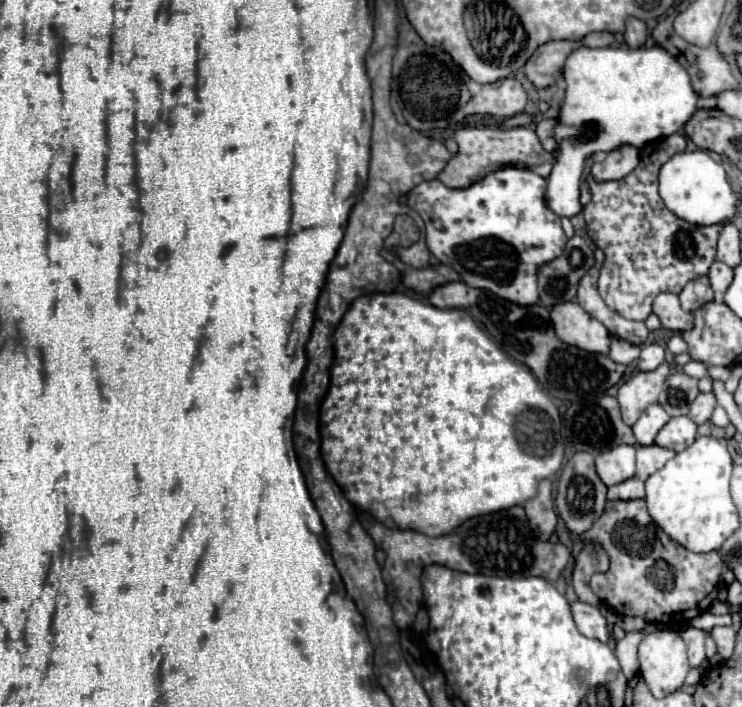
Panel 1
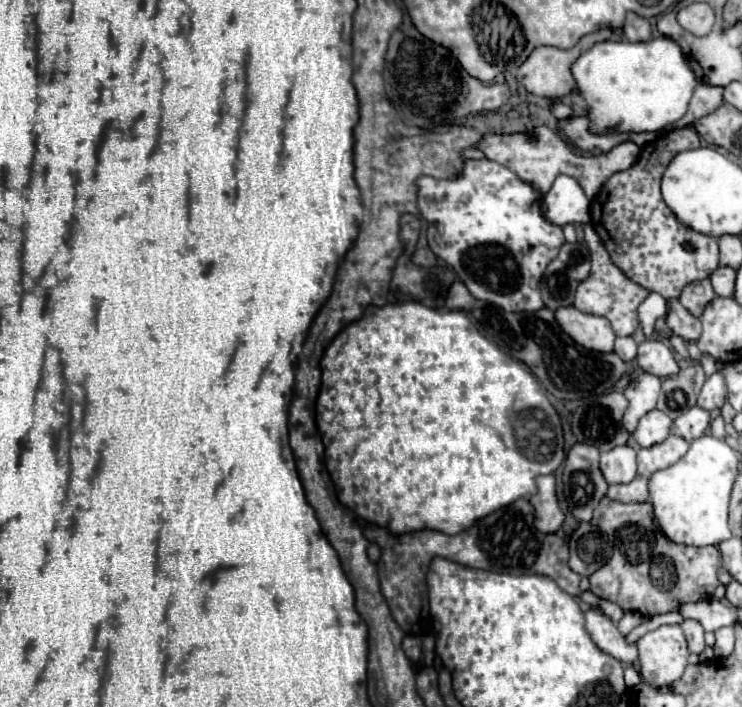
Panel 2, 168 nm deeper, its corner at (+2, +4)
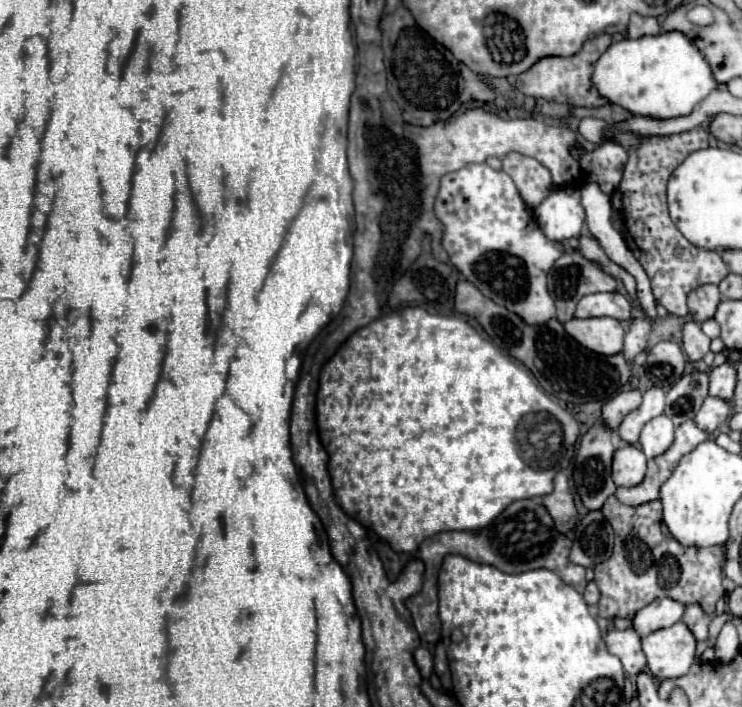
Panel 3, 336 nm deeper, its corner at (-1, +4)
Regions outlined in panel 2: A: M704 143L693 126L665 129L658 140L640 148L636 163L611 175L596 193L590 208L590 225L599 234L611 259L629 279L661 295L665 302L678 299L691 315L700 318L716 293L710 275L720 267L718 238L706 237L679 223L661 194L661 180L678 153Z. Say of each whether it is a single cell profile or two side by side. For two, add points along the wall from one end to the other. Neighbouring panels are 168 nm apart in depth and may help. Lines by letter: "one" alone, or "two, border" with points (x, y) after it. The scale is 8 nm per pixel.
A: two, border (709, 278), (690, 282), (682, 289), (678, 298)

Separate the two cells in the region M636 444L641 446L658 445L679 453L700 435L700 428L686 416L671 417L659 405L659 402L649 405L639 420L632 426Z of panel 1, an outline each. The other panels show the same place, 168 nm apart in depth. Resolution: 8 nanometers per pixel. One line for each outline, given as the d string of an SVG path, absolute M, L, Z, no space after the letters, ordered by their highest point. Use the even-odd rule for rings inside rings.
M659 402L649 405L643 413L641 413L639 420L632 426L636 444L641 446L654 445L657 432L659 432L670 419L672 419L672 417L659 405Z
M677 416L670 419L667 424L657 432L654 444L661 448L679 453L700 435L700 428L686 416Z

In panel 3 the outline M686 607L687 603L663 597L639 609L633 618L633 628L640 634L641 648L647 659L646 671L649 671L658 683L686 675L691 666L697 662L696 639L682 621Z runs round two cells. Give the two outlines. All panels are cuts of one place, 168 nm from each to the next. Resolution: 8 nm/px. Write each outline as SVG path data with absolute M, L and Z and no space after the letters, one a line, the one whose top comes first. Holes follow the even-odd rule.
M671 597L656 599L636 612L633 618L633 628L640 634L640 638L644 638L652 631L670 627L682 621L686 607L687 603L681 603Z
M683 621L652 631L641 638L641 648L647 659L646 671L660 683L686 675L697 662L697 642Z

